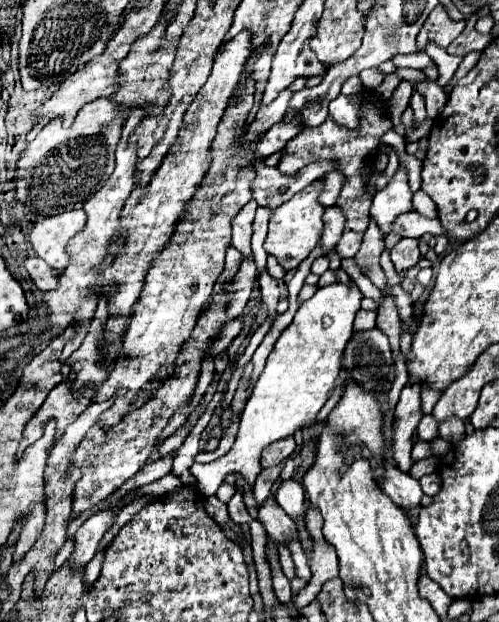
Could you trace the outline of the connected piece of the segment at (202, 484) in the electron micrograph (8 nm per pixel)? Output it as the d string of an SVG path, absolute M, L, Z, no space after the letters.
M332 283L320 287L312 299L304 301L290 323L290 327L280 335L274 345L268 363L262 375L256 381L252 397L246 403L242 413L240 431L234 447L220 459L212 463L194 463L192 475L198 481L200 493L206 497L216 495L224 477L230 473L238 473L246 479L250 487L254 487L256 477L260 475L260 453L274 441L292 437L298 429L310 427L316 421L318 411L328 401L332 389L336 387L336 379L340 375L340 357L348 339L354 333L354 317L360 311L362 293L356 283Z

